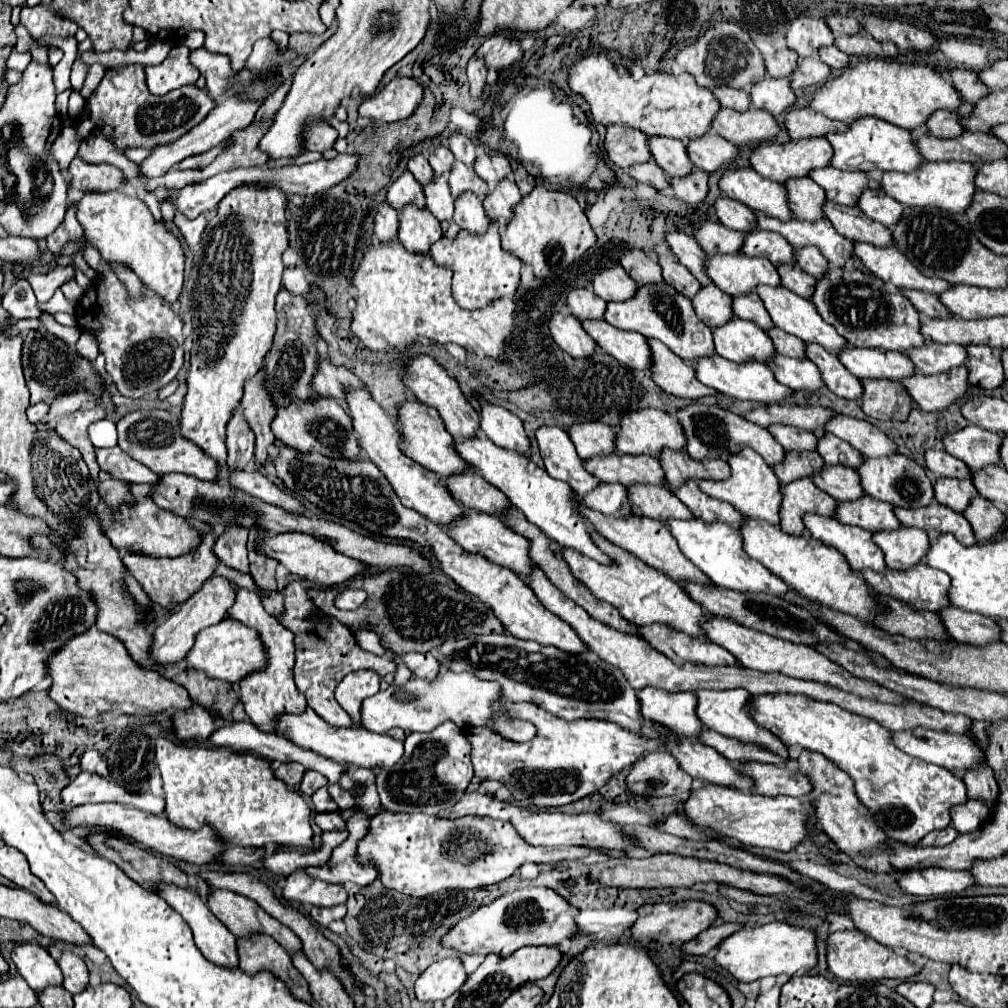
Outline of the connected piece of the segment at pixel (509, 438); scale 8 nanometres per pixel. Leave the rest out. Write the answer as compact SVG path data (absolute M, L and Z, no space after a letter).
M474 394L474 396L480 400L480 430L498 446L516 450L518 454L528 456L530 444L524 434L520 418L502 406L490 404L480 394Z

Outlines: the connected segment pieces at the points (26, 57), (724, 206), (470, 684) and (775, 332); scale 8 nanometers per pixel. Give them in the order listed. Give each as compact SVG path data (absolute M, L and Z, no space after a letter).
M14 50L14 52L10 54L10 58L8 58L6 66L8 66L8 68L12 68L12 70L24 70L24 68L30 64L30 60L32 60L30 52L26 52L26 54L18 54L18 52Z
M720 196L716 202L714 202L714 210L716 210L716 216L718 220L726 226L726 228L732 228L732 230L740 230L740 232L750 232L756 226L756 218L754 218L754 212L738 202L738 200L732 200L728 196Z
M444 670L444 672L438 672L434 680L410 678L402 686L388 686L386 690L380 690L378 694L366 698L362 702L362 726L366 730L372 730L372 732L388 732L390 728L402 728L406 732L430 732L438 724L450 720L462 730L466 726L490 726L496 734L500 734L502 738L512 740L512 742L528 742L528 740L532 740L536 736L536 726L532 722L520 720L520 718L512 718L506 710L494 710L494 702L502 702L502 686L498 682L480 680L472 672L456 674L452 670Z
M774 326L774 328L768 328L766 334L768 334L770 340L774 342L774 350L776 350L778 354L792 356L792 358L804 358L804 354L802 354L804 342L802 342L800 338L792 336L792 334L786 334L786 332L782 332L782 330L776 328L776 326Z

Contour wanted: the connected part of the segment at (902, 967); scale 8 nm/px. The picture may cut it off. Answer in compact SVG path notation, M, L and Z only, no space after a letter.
M842 930L842 932L830 934L830 938L828 938L828 968L838 980L844 980L844 982L882 980L882 978L906 980L920 972L920 968L914 962L910 962L906 956L896 954L892 948L886 948L884 944L876 942L874 938L870 938L858 930Z

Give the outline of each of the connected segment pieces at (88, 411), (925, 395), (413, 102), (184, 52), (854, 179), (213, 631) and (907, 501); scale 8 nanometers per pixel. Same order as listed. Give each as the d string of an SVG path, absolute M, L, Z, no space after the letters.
M92 406L92 408L82 408L82 410L76 410L68 416L62 416L54 426L56 434L62 440L66 440L68 444L72 444L74 448L80 450L80 454L82 454L88 470L90 470L90 476L96 484L100 482L98 480L100 466L96 462L96 450L88 438L88 426L92 422L102 420L102 418L106 418L106 410L102 406Z
M964 366L952 368L940 374L916 372L902 380L910 398L926 412L938 412L948 408L956 398L962 398L968 390L968 374Z
M396 76L378 94L368 96L360 104L358 114L374 122L392 124L408 118L420 104L422 94L424 90L414 78Z
M176 46L162 64L144 66L146 84L152 94L162 96L168 94L170 90L176 90L186 84L194 84L198 80L200 72L194 70L194 66L190 66L188 52L190 50L186 46Z
M832 166L810 170L808 178L812 178L820 188L824 188L828 200L844 206L854 206L860 190L864 190L866 186L880 188L878 182L868 180L864 172L844 172Z
M224 618L222 622L206 630L200 630L196 644L186 656L186 662L196 670L206 672L210 678L218 678L224 682L240 682L248 674L264 670L268 666L266 648L260 640L260 634L254 628L248 628L238 620L230 620L230 618Z
M890 454L886 458L864 458L864 462L856 468L860 476L860 484L868 496L874 496L878 500L884 500L892 506L926 506L934 500L932 480L928 478L926 470L910 460L904 454Z

